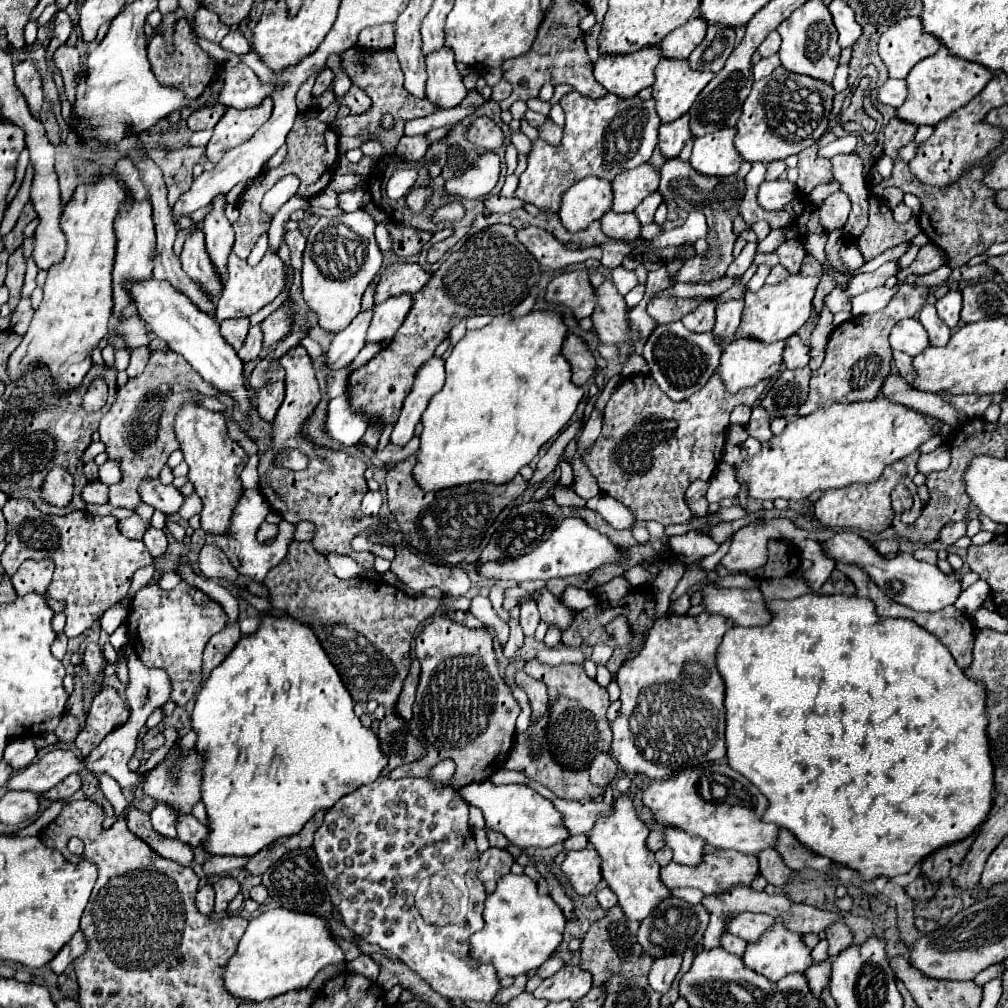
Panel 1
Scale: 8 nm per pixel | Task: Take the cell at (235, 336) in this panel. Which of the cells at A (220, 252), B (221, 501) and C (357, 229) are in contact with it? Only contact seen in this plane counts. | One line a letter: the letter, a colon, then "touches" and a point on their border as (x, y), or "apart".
A: apart
B: apart
C: apart

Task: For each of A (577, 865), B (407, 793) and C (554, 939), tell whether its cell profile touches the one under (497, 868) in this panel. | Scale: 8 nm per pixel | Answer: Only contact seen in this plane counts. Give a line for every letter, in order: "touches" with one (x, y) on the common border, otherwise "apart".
A: apart
B: touches (478, 875)
C: touches (497, 883)

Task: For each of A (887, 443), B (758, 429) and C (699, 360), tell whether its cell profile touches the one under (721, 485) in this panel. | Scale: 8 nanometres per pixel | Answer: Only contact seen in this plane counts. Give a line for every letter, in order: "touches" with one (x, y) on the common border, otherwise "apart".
A: touches (736, 476)
B: apart
C: apart

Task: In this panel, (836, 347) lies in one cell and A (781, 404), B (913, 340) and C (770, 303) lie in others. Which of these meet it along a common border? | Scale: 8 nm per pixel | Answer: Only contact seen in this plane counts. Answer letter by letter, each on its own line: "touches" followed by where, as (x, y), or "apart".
A: touches (806, 396)
B: touches (893, 327)
C: apart

